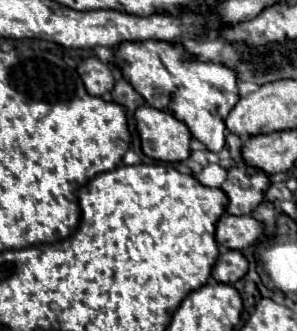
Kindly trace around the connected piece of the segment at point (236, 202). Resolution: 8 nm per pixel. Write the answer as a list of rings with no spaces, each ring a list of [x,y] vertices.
[[[241,161],[237,167],[229,169],[227,181],[221,185],[221,189],[229,197],[227,213],[251,215],[261,205],[269,185],[271,185],[271,179],[267,173]]]

